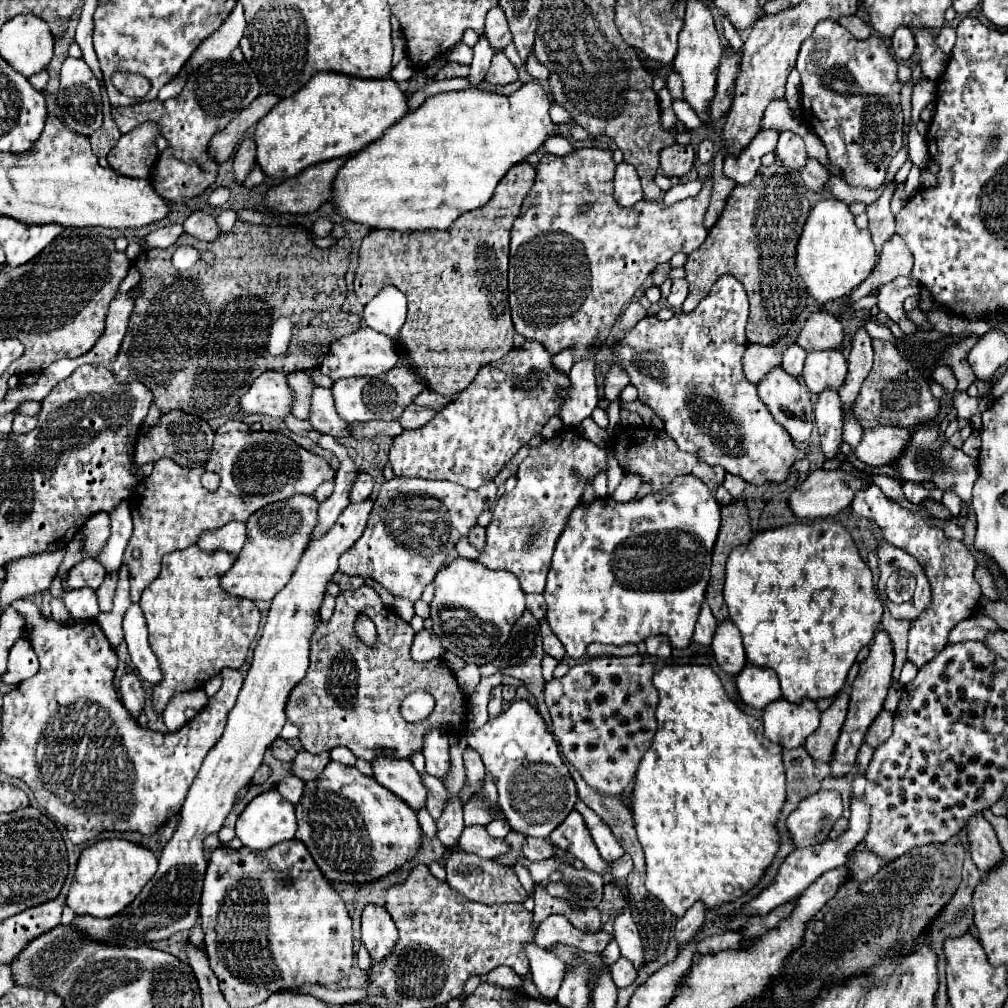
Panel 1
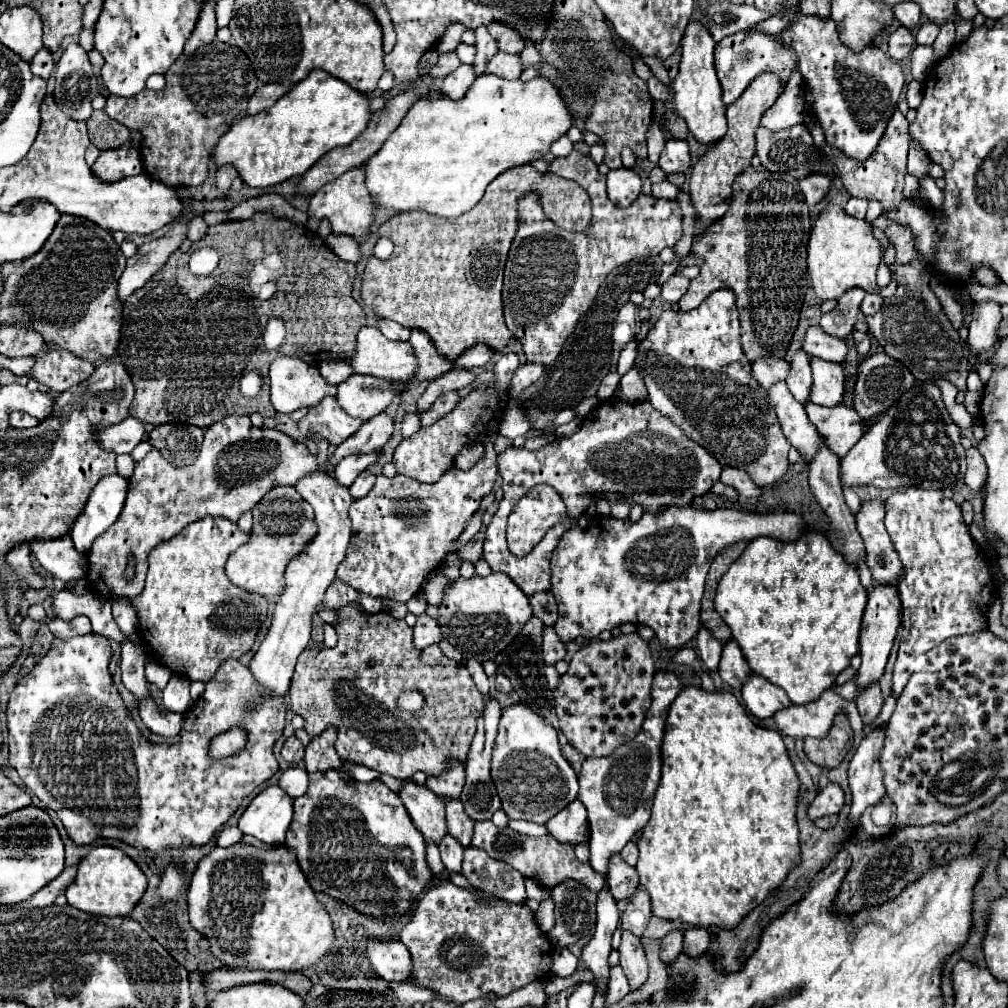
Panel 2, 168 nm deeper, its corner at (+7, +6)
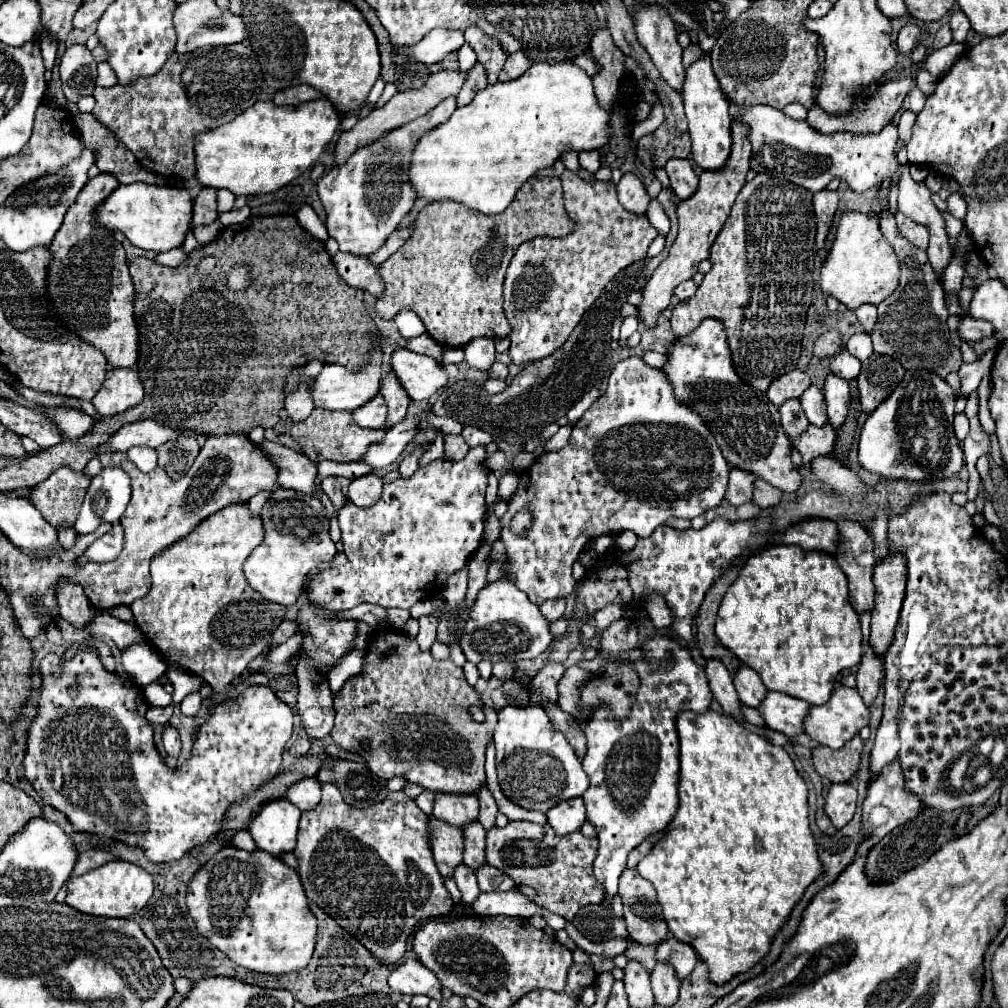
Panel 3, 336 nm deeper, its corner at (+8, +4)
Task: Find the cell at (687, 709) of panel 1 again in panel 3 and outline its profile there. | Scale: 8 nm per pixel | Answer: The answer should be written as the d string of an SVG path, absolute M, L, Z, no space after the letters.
M711 709L705 713L681 711L677 715L677 735L679 735L679 809L677 809L677 815L673 817L673 821L667 825L663 837L653 845L653 849L645 855L645 859L639 861L637 871L643 879L647 879L655 887L657 899L663 907L663 917L665 917L671 933L679 941L689 943L699 953L699 957L709 965L709 979L717 985L723 985L733 975L749 971L769 951L769 943L771 943L773 935L785 923L785 919L789 917L795 903L801 899L807 885L815 877L821 875L823 867L817 859L815 841L813 841L813 835L809 829L809 821L807 821L807 785L805 785L803 777L797 773L793 759L789 757L789 753L783 747L771 745L761 735L757 735L751 729L737 723L733 717L723 715L723 713L715 713Z

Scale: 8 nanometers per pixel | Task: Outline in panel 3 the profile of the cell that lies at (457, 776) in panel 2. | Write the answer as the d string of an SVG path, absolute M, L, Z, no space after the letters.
M435 793L433 815L455 827L477 819L479 803L473 793Z

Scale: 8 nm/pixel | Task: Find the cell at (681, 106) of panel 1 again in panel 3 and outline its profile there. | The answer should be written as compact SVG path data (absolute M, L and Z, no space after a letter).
M647 3L643 7L637 7L633 11L633 25L635 25L635 35L639 39L639 43L643 45L643 49L649 53L653 65L657 67L657 71L661 73L661 77L673 85L673 89L681 91L683 79L685 79L685 69L681 65L681 45L677 41L677 23L673 23L673 19L669 17L669 11L665 11L661 5L657 3Z

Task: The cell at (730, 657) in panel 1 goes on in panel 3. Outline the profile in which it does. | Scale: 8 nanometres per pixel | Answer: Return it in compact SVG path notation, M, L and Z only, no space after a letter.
M741 665L741 669L733 675L733 685L737 689L739 699L749 707L759 707L767 693L765 685L761 683L761 677L747 665Z

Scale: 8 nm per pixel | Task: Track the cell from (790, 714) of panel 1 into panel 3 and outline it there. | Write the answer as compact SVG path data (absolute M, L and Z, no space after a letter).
M839 687L831 693L831 697L825 705L809 709L809 713L805 715L805 721L803 721L803 731L811 739L819 741L821 745L827 745L831 749L839 749L841 745L845 745L845 741L849 741L853 735L857 735L861 731L861 727L865 727L867 723L869 723L869 709L865 707L857 689Z

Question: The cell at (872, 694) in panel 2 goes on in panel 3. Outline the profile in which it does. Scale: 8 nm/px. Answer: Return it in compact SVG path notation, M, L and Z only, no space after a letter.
M865 647L863 659L859 663L859 671L855 677L857 677L857 691L861 691L865 705L871 707L871 703L879 693L879 683L883 677L883 661L873 653L871 647Z

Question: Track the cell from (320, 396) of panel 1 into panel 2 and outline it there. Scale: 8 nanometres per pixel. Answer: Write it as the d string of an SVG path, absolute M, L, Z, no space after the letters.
M324 399L318 407L312 407L308 415L298 423L302 437L320 437L330 445L340 445L362 427L362 419L350 417L334 399Z

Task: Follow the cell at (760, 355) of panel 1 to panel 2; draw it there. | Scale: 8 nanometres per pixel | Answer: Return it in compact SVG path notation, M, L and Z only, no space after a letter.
M758 359L758 363L752 363L752 375L764 389L770 389L778 381L786 381L788 373L790 373L788 361Z

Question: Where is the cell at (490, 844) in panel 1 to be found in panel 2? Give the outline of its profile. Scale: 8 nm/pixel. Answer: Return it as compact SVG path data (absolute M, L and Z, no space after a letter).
M478 821L474 827L472 847L478 847L478 849L486 851L490 857L508 863L510 867L520 871L526 879L532 879L546 889L552 889L566 879L576 879L578 883L582 883L586 889L590 889L594 893L598 893L604 887L604 879L598 873L594 873L588 863L582 863L576 859L574 845L560 843L552 835L526 837L526 835L512 831L510 827L496 827L492 821Z

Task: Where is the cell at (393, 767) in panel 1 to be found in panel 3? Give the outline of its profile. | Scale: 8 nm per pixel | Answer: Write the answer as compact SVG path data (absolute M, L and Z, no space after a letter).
M427 817L429 821L429 843L433 849L433 857L437 869L443 877L451 877L453 869L463 861L463 833L461 829L453 829L453 825L445 825L437 821L437 817Z

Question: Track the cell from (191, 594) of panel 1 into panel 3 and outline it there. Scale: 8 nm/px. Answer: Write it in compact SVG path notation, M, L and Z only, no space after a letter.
M229 505L227 509L221 509L201 521L197 529L193 529L181 541L169 545L169 549L159 553L159 557L153 557L151 591L139 601L131 603L135 623L143 637L161 653L167 653L167 657L171 655L175 665L203 677L203 681L209 683L215 693L229 693L235 677L239 677L251 659L255 659L269 645L269 639L285 613L285 607L265 601L259 593L255 593L241 569L243 561L261 543L261 539L261 519L253 517L245 505Z

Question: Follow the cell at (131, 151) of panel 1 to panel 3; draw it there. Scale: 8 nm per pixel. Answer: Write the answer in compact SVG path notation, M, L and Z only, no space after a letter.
M99 173L79 191L77 201L69 207L61 229L49 245L53 257L47 269L47 295L59 321L85 343L101 349L111 367L133 367L137 361L137 327L133 319L135 291L125 249L121 243L113 241L109 229L93 221L93 207L117 187L117 177Z

